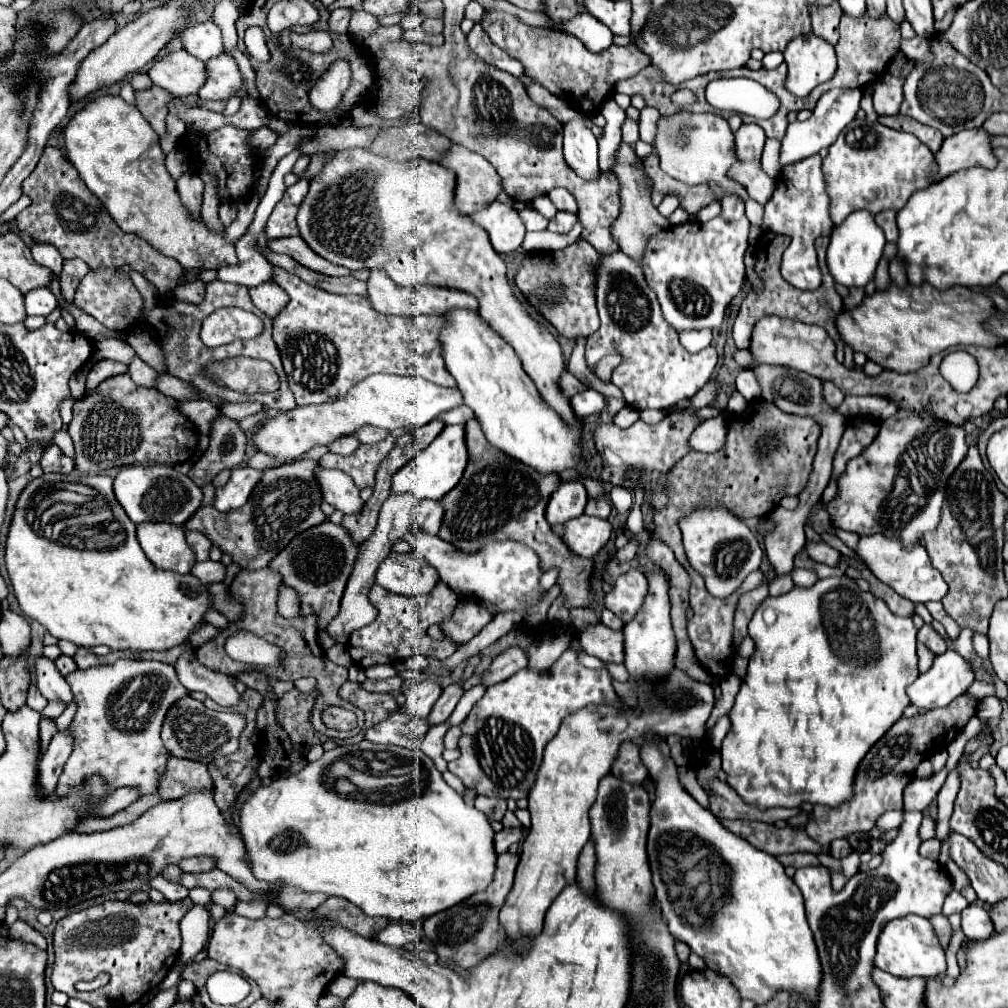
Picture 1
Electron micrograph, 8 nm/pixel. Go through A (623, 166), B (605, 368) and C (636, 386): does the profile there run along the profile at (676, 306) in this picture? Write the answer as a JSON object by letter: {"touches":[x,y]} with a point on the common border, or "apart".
{"A":{"touches":[648,238]},"B":"apart","C":{"touches":[656,298]}}

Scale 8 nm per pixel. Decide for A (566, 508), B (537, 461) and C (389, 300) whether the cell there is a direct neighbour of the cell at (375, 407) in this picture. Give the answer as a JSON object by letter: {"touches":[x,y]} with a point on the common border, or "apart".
{"A":"apart","B":{"touches":[460,394]},"C":"apart"}

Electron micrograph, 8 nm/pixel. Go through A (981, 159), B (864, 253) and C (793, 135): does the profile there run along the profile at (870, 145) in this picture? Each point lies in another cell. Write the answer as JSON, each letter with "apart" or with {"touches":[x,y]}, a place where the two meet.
{"A":{"touches":[936,164]},"B":{"touches":[852,213]},"C":{"touches":[840,132]}}

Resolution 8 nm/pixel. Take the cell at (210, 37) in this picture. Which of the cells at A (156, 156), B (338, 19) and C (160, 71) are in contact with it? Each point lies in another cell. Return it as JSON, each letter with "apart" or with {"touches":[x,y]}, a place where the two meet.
{"A":"apart","B":"apart","C":{"touches":[194,55]}}

